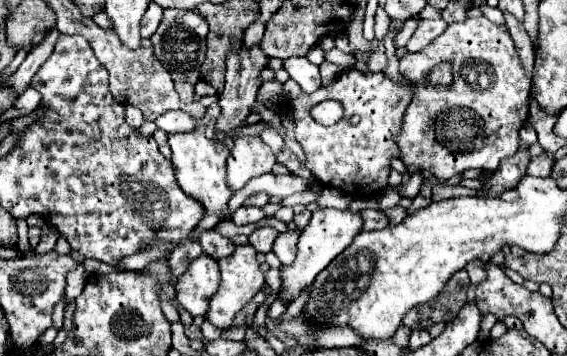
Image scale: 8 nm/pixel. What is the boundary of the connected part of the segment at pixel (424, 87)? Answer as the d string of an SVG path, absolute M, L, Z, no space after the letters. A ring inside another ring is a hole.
M482 16L474 20L454 22L446 28L442 36L432 40L420 52L408 52L400 60L400 72L414 84L414 98L404 114L402 132L398 134L402 162L408 166L408 172L428 170L436 178L448 180L450 176L462 174L468 168L496 170L502 158L516 154L520 144L518 130L528 118L532 80L522 66L522 60L506 26L498 26ZM442 62L450 62L450 86L428 82L432 68ZM452 106L472 108L484 118L488 140L482 150L454 158L452 152L446 152L446 148L436 146L434 120L442 110L448 110Z

